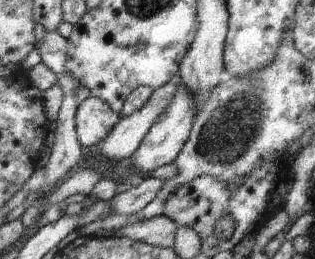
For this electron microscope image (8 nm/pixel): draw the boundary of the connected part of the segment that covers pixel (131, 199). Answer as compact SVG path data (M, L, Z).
M147 176L133 189L123 193L117 193L110 199L110 210L114 214L133 215L139 210L144 210L151 201L154 201L156 194L160 192L164 180Z

